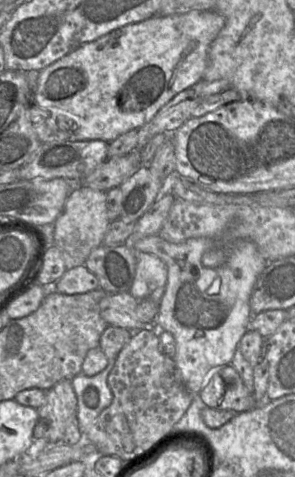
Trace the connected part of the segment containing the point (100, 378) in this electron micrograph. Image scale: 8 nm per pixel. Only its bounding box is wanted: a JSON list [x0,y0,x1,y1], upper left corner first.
[70,359,116,437]

